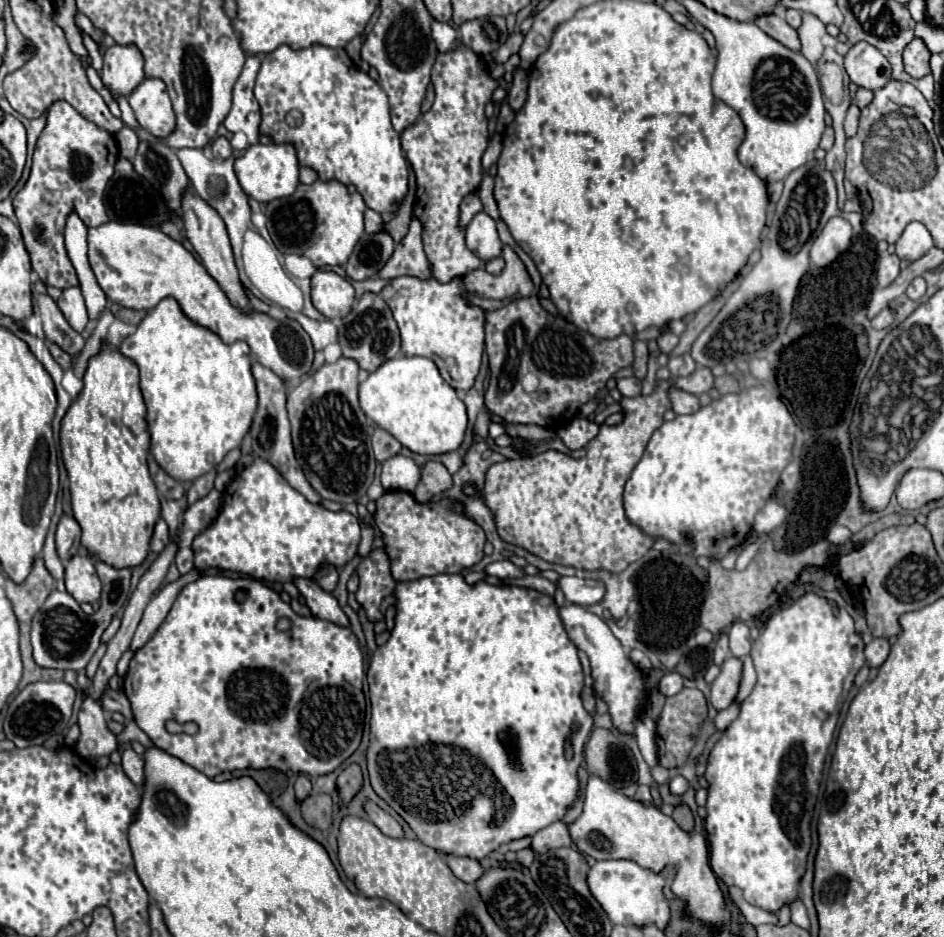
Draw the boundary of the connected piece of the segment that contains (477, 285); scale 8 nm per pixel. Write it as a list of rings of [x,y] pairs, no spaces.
[[[504,247],[502,257],[505,267],[500,275],[490,275],[484,269],[476,269],[462,279],[470,303],[482,307],[484,311],[500,309],[502,305],[510,303],[520,293],[520,289],[522,297],[532,295],[534,285],[518,255],[510,247]]]

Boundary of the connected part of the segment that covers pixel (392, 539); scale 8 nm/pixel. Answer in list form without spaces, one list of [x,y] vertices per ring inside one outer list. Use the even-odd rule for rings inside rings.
[[[386,491],[376,499],[374,527],[380,531],[384,551],[390,557],[396,581],[414,581],[442,573],[460,573],[484,557],[486,535],[482,527],[464,515],[464,503],[448,497],[418,503],[408,491]]]

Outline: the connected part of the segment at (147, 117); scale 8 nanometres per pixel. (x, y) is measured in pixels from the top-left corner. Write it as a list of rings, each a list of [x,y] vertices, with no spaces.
[[[144,79],[132,95],[128,95],[136,121],[152,137],[164,139],[176,129],[176,115],[170,103],[166,83],[162,79]]]

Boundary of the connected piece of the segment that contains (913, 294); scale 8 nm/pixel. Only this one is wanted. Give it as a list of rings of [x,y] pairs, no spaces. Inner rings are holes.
[[[916,277],[910,285],[908,285],[908,289],[906,289],[906,297],[908,299],[922,299],[922,295],[926,293],[926,281],[922,279],[922,277]]]

